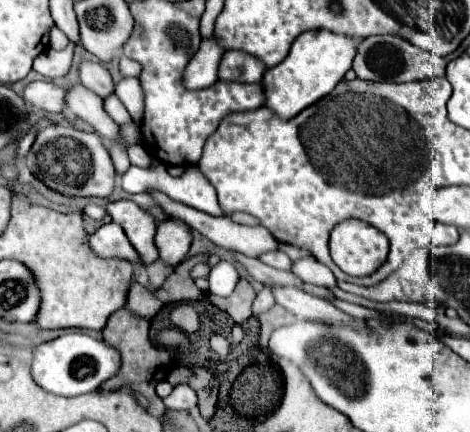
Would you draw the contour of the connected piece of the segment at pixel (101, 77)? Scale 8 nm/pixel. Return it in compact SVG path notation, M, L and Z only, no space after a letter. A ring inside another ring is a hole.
M84 61L80 65L80 81L84 87L94 91L100 99L106 99L114 93L114 81L112 81L110 73L100 63Z

